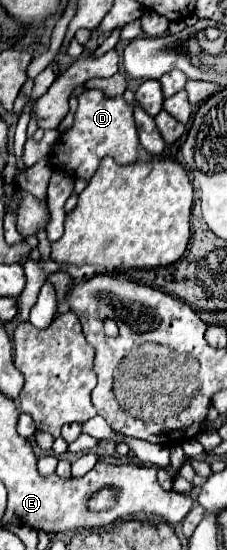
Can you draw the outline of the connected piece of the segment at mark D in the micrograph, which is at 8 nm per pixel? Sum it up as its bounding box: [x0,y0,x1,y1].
[49,90,139,180]

